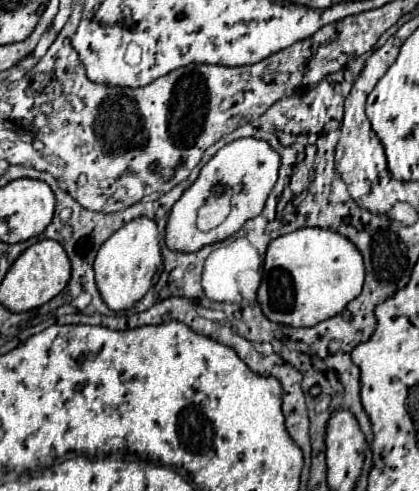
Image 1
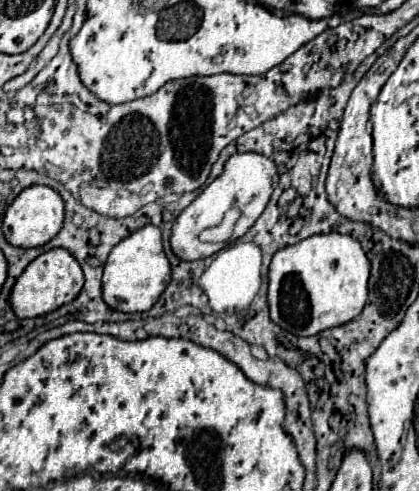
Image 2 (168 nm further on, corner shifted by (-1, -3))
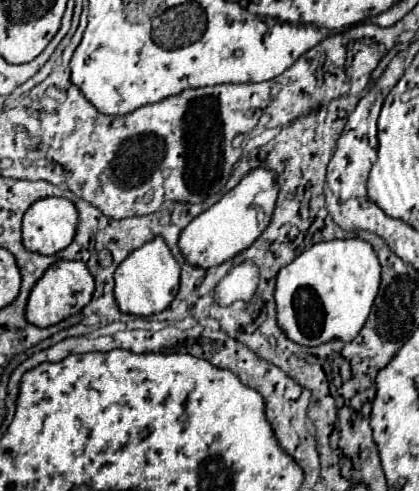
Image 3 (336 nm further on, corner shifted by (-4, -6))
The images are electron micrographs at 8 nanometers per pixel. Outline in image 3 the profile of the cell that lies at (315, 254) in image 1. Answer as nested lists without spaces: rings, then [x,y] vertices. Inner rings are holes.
[[[349,238],[313,244],[277,274],[277,324],[289,340],[301,346],[319,346],[333,338],[349,342],[363,328],[379,282],[381,266],[369,242]]]

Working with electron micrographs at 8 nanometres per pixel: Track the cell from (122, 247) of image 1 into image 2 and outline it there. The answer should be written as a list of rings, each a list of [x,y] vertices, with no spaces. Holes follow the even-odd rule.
[[[146,225],[136,233],[128,235],[110,251],[102,277],[104,301],[108,303],[108,307],[122,313],[144,313],[152,309],[152,305],[164,293],[168,281],[170,281],[170,263],[164,255],[160,229],[156,225]]]

